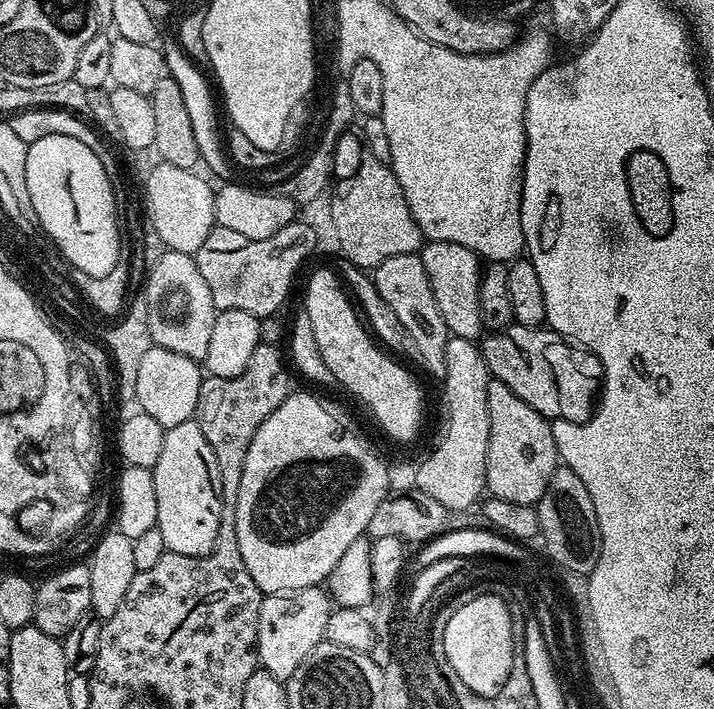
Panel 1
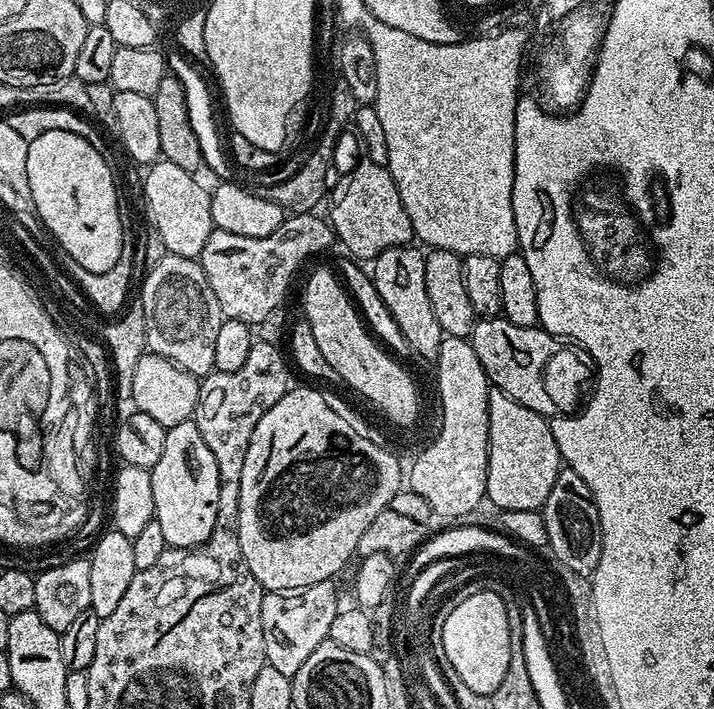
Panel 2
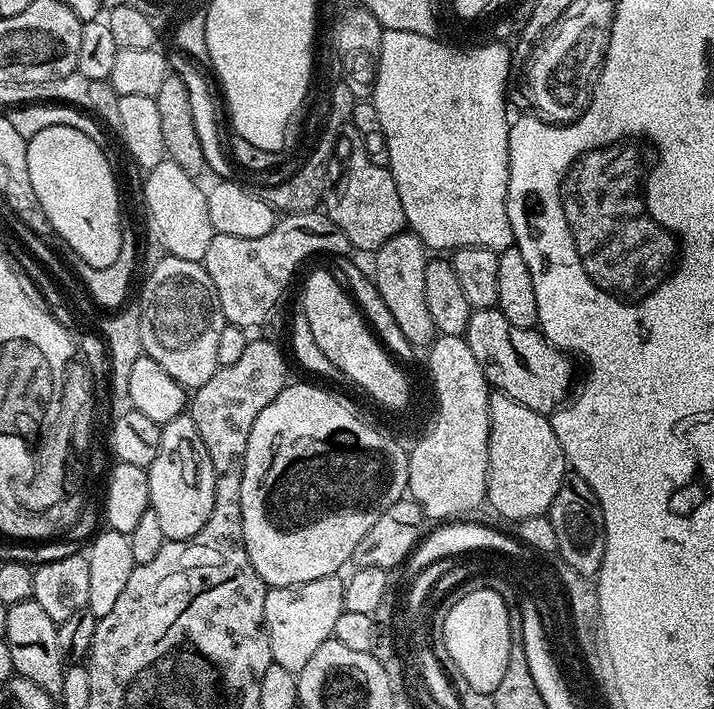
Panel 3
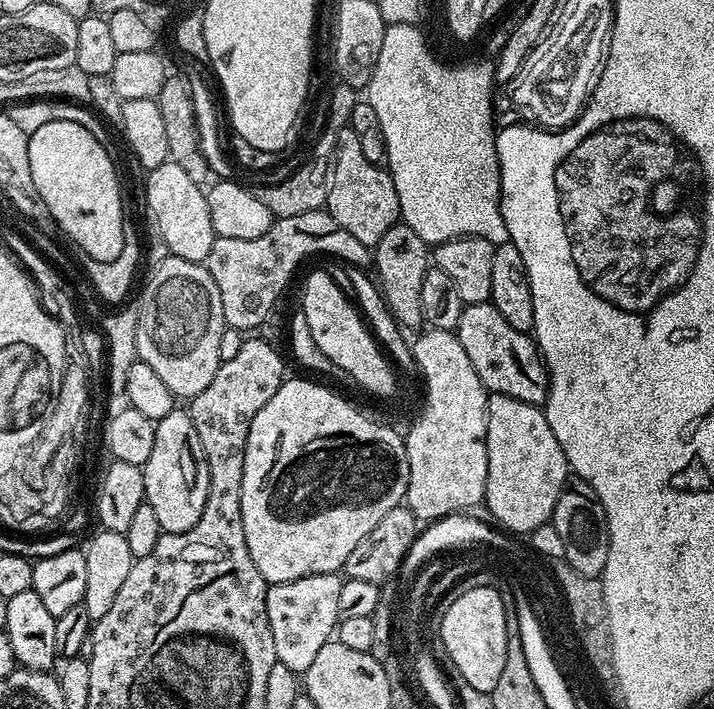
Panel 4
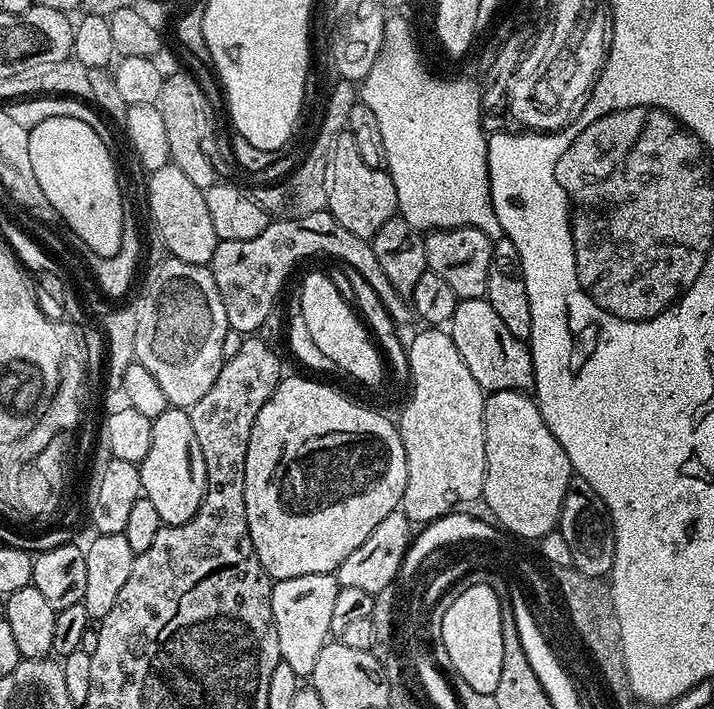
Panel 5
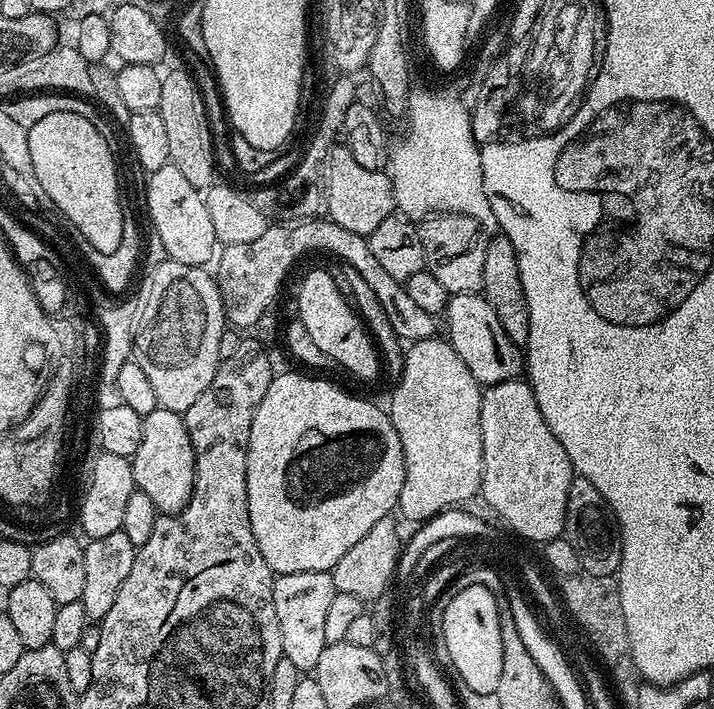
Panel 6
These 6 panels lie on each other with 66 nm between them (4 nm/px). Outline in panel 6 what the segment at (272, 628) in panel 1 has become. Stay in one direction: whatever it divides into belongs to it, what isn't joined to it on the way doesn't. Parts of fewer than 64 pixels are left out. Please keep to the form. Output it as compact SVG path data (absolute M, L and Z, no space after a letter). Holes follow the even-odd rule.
M303 572L286 574L273 579L274 610L278 610L278 630L282 630L284 659L294 662L302 670L315 669L326 642L326 614L337 591L331 572Z

